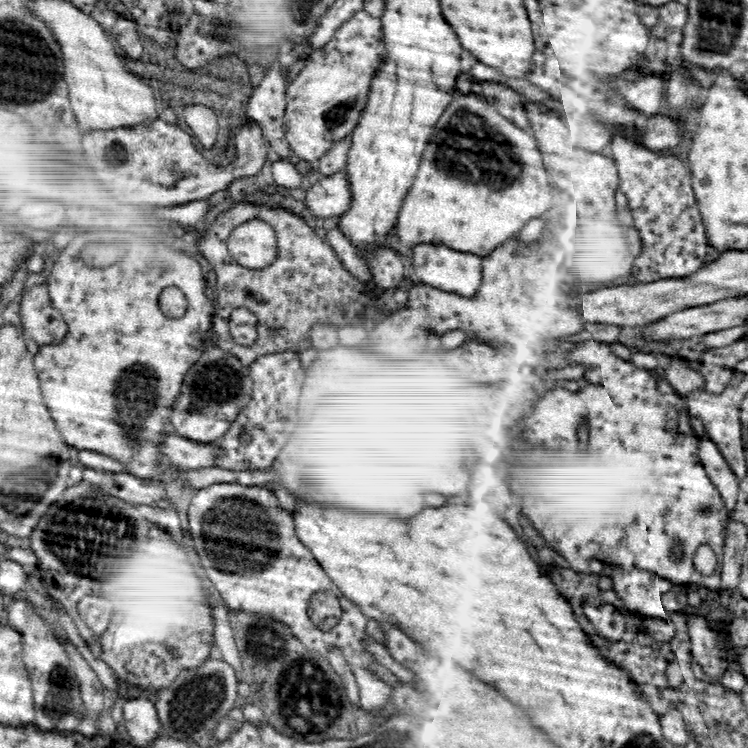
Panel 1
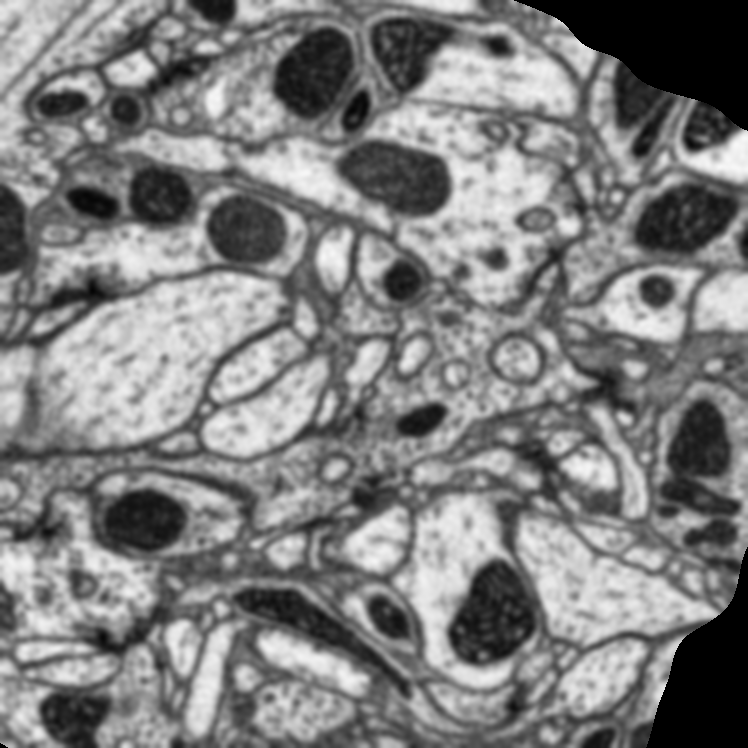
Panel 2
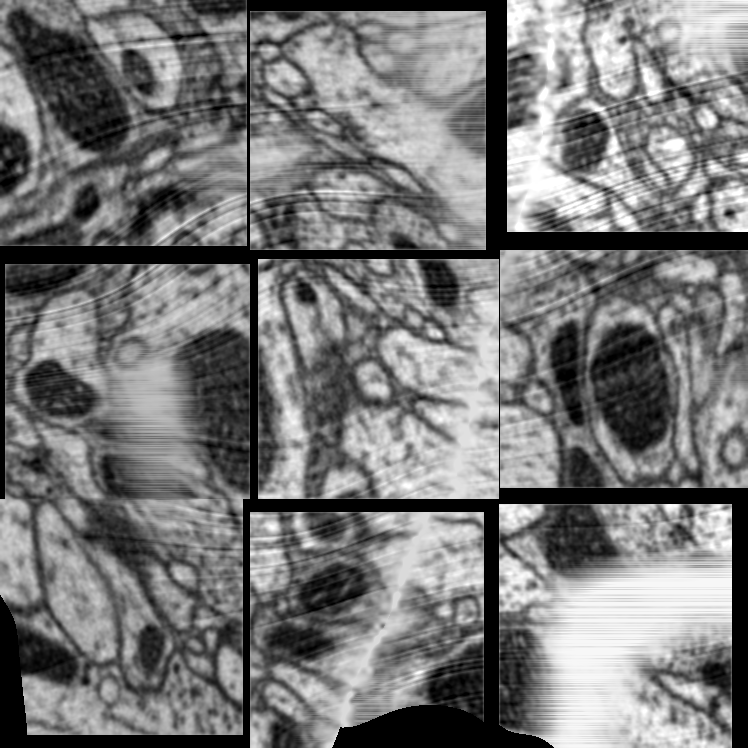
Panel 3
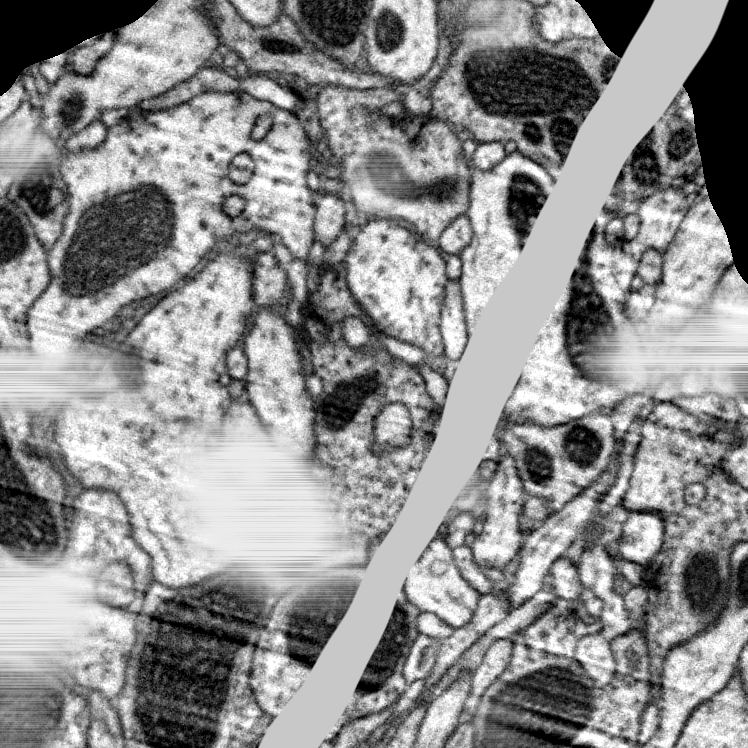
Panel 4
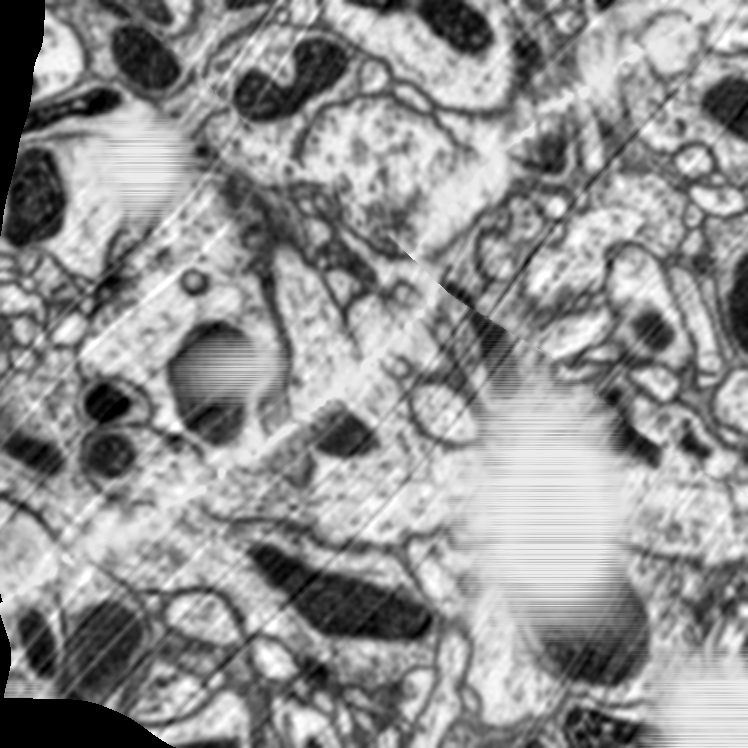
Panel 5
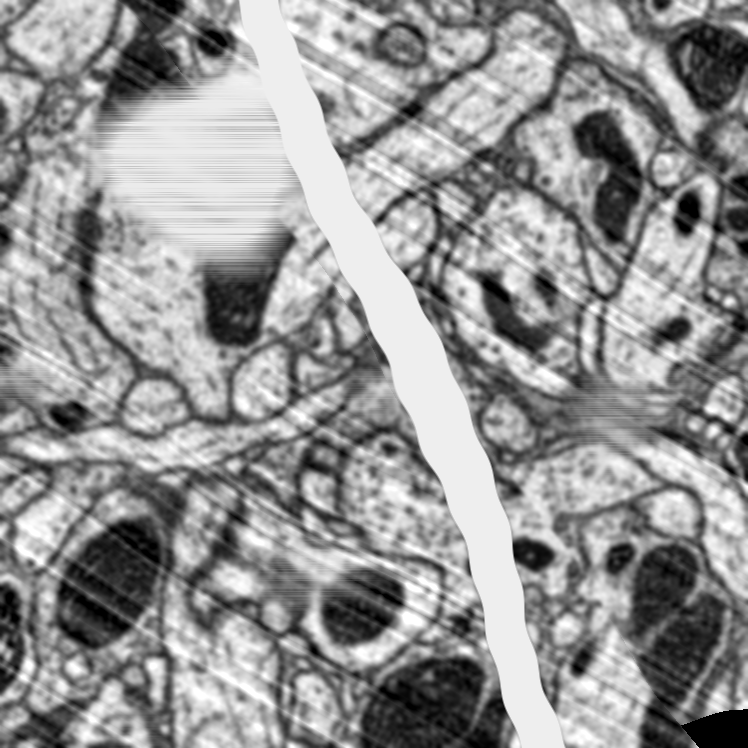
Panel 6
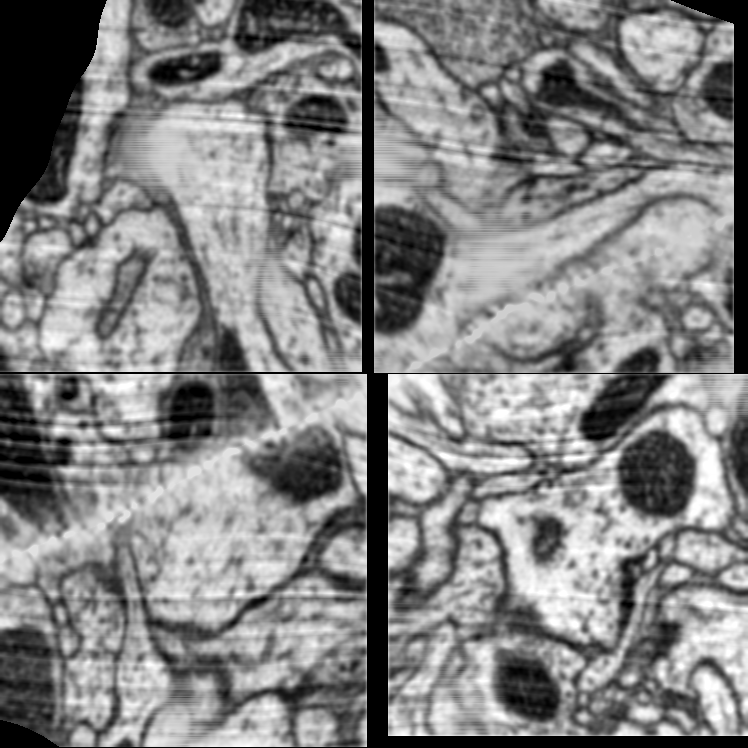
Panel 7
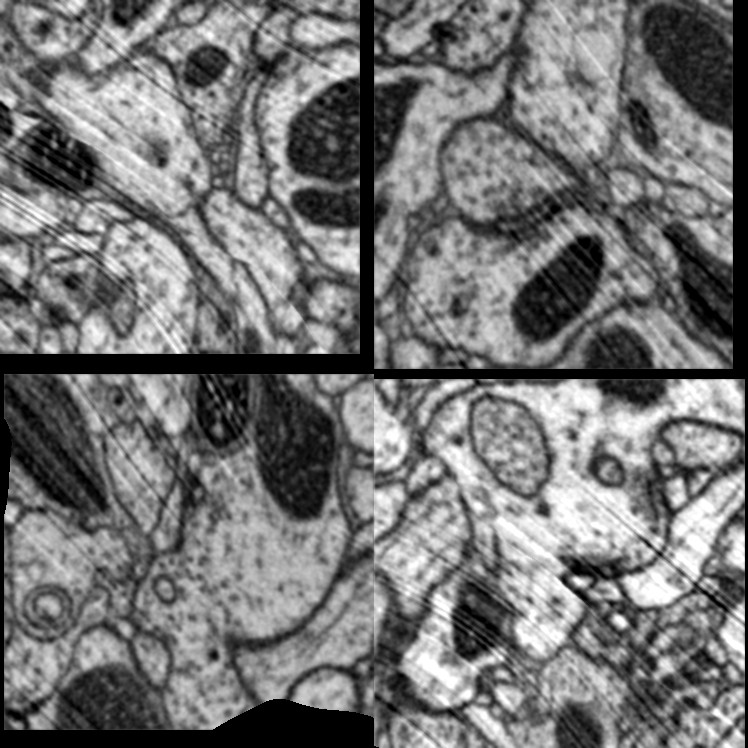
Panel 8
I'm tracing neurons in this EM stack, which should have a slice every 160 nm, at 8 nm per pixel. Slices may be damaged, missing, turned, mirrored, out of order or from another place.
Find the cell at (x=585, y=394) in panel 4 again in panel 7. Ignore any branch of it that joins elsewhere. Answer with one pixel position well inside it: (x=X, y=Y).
(x=279, y=17)

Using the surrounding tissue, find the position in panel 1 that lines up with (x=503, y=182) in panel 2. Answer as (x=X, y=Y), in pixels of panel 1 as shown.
(x=97, y=328)

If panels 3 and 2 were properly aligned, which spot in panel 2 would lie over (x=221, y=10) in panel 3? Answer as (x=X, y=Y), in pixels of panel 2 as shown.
(x=679, y=414)

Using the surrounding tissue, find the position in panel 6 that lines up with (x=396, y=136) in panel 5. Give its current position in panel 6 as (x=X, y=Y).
(x=549, y=297)

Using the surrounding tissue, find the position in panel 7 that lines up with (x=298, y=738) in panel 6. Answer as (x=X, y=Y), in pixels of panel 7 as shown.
(x=735, y=586)

